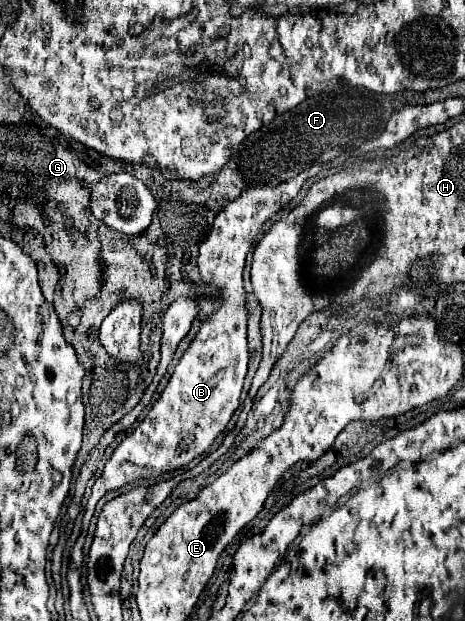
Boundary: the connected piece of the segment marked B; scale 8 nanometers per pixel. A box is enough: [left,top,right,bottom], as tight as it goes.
[81,173,315,533]

